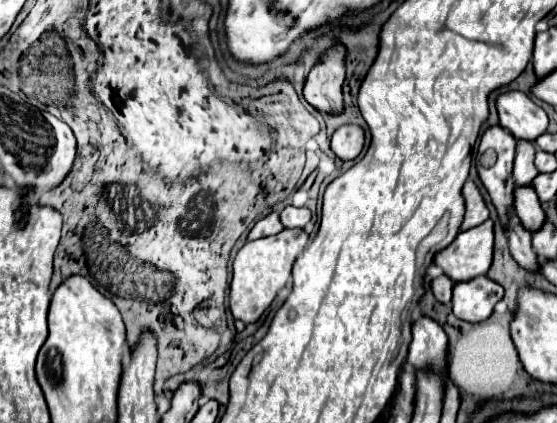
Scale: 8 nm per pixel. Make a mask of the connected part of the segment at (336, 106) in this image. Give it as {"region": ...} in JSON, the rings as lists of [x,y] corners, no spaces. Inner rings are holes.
{"region":[[[335,42],[321,54],[319,62],[311,68],[305,80],[303,96],[321,112],[337,114],[343,110],[341,86],[345,80],[345,56],[347,48],[341,42]]]}

